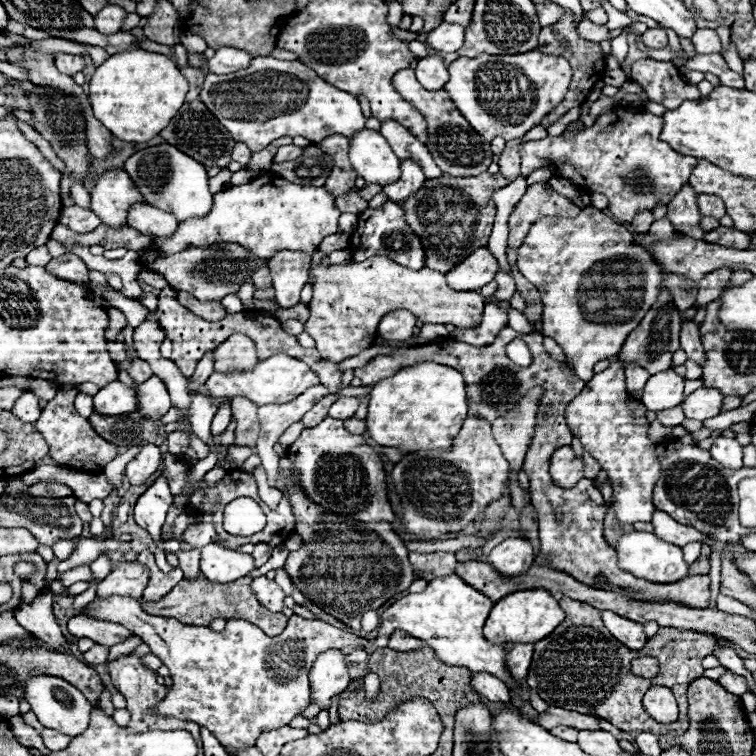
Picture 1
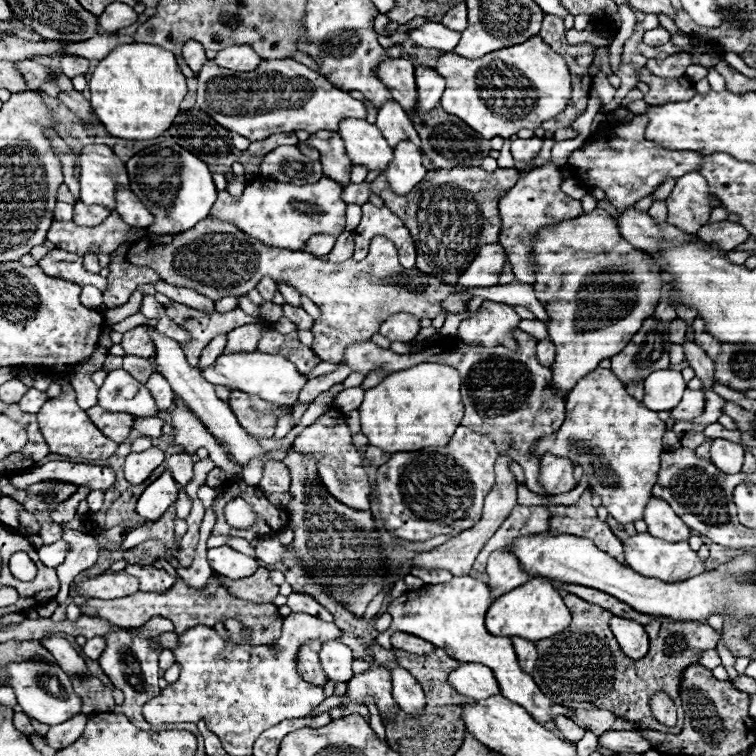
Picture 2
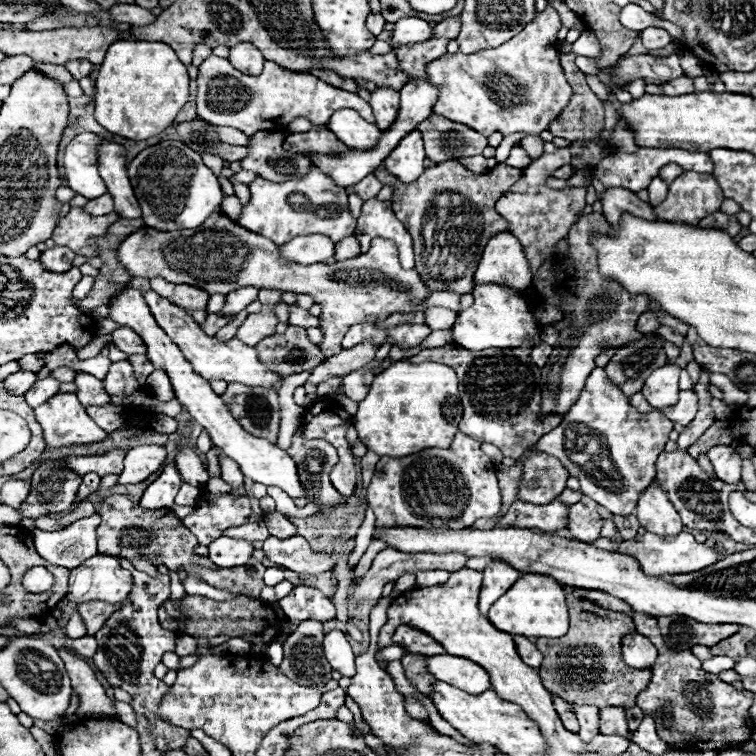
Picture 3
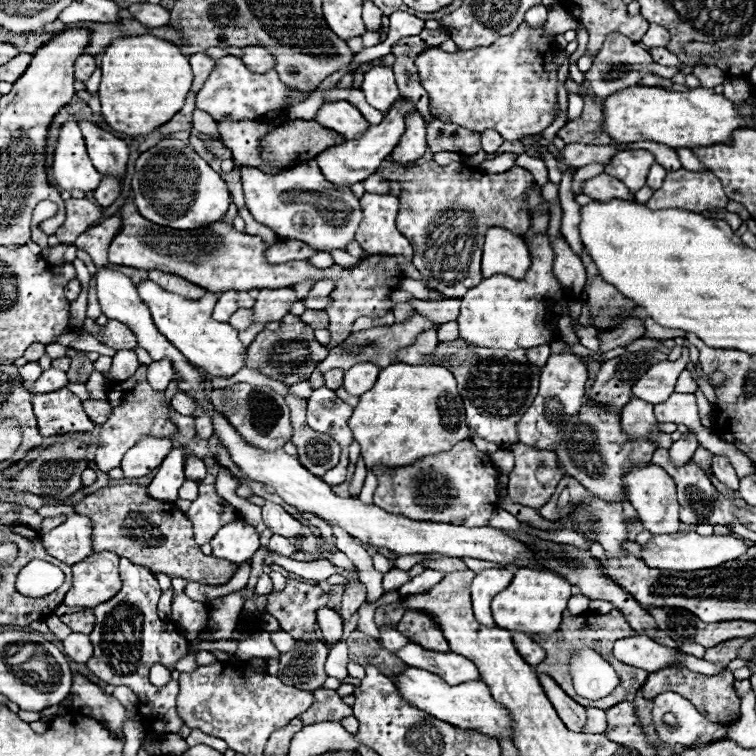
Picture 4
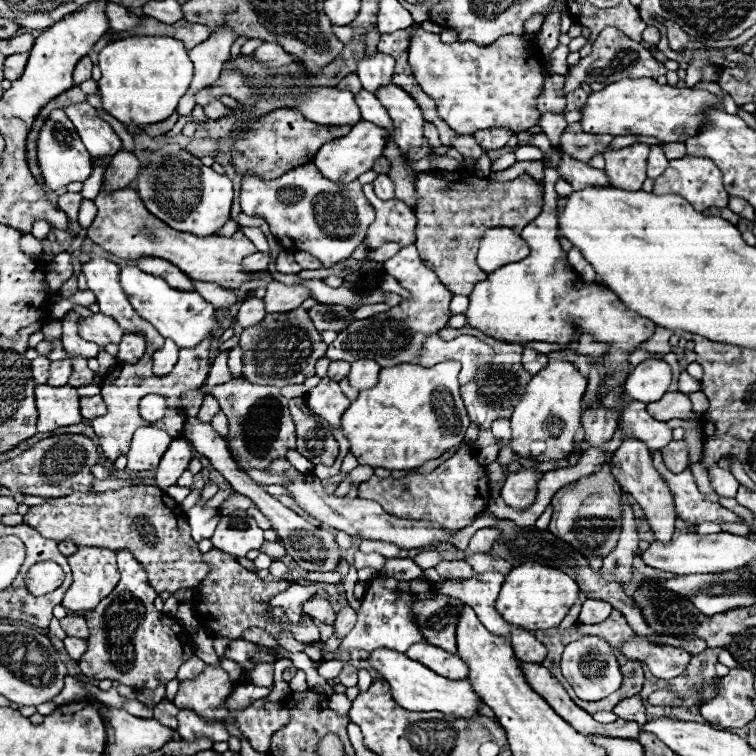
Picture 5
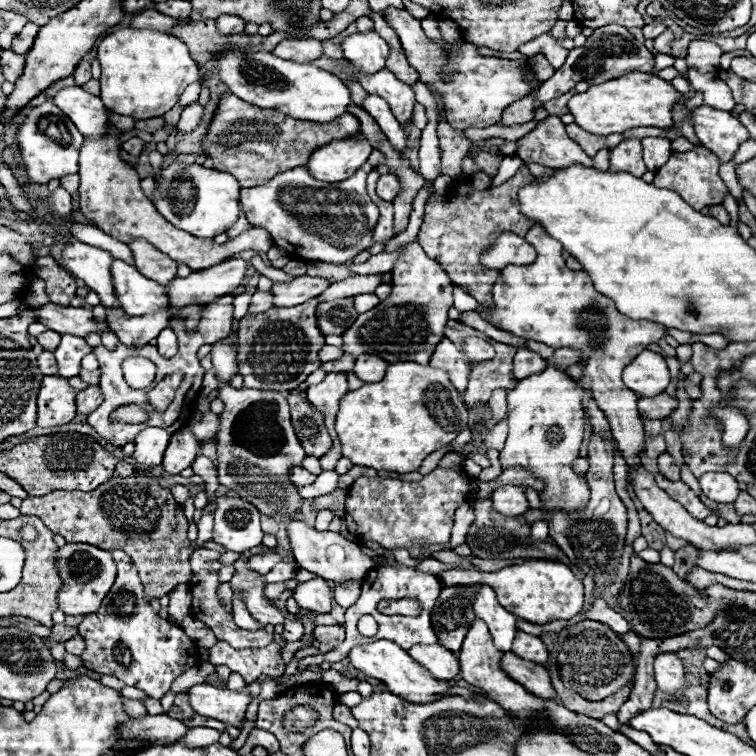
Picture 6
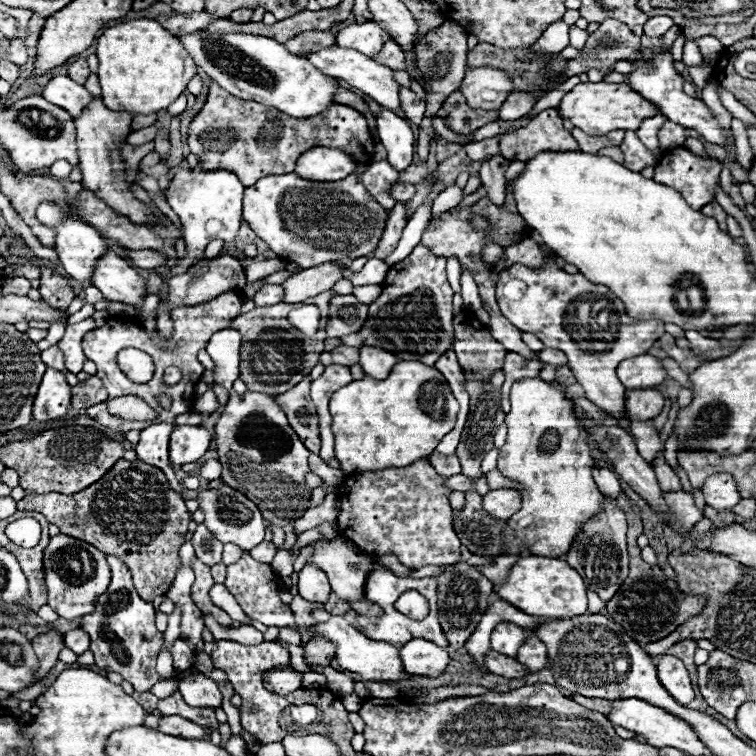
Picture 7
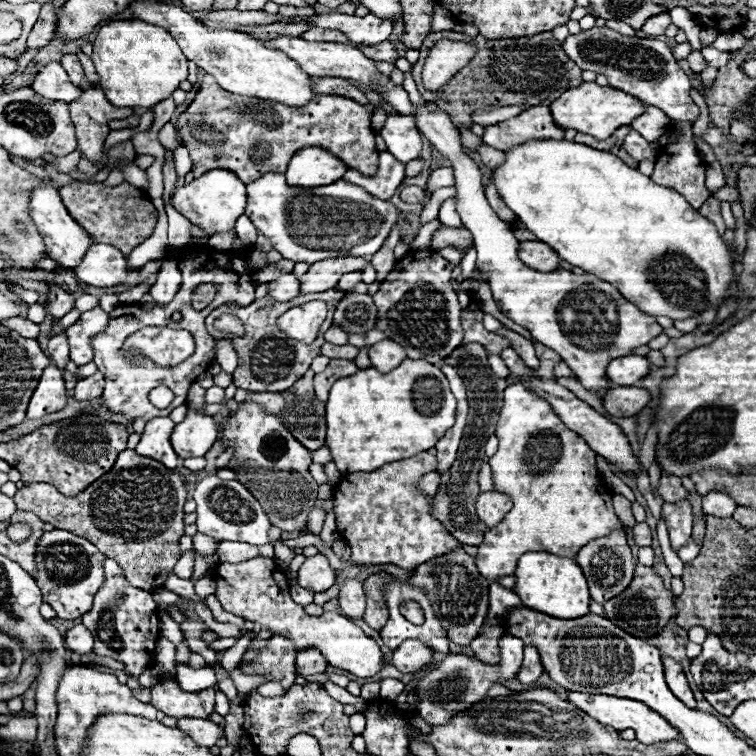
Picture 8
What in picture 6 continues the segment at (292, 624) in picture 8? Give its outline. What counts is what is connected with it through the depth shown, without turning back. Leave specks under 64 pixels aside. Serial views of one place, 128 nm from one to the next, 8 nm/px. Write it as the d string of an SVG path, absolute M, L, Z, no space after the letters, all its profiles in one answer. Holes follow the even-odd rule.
M240 554L240 558L234 562L234 576L230 580L234 594L242 596L242 602L246 604L248 612L262 624L284 624L284 616L272 606L272 602L264 594L266 580L262 574L248 568L248 558ZM376 640L376 642L370 642L370 644L360 644L360 646L354 646L348 654L348 660L350 664L364 672L368 678L376 678L380 680L382 684L388 686L388 690L396 696L404 696L404 700L408 702L422 702L422 704L428 704L428 702L434 702L438 700L436 694L444 694L450 686L442 680L434 680L432 676L428 676L428 672L418 664L414 662L406 650L402 650L398 644L390 642L390 640Z

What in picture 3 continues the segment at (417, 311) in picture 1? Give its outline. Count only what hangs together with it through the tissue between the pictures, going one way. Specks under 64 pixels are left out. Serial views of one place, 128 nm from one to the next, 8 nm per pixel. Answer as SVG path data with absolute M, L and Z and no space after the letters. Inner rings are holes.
M220 212L210 216L210 220L196 230L162 232L148 226L138 228L118 246L118 262L130 272L130 276L162 276L174 284L194 284L198 288L206 288L210 294L230 294L232 290L244 286L310 294L322 306L320 328L324 332L324 340L318 346L326 356L340 352L340 342L352 324L382 322L396 312L424 310L416 308L412 302L424 302L430 294L416 270L404 270L400 266L398 250L388 240L372 240L366 254L344 262L318 262L306 266L284 260L272 240L238 226Z

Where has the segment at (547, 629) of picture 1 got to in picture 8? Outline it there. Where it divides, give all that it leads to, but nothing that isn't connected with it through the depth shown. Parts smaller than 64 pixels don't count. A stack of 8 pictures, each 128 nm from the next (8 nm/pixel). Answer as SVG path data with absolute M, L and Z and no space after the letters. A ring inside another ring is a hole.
M526 552L518 560L514 576L516 576L514 592L520 596L522 604L532 610L538 610L542 614L562 618L562 620L580 618L590 612L588 582L582 574L582 568L572 558L560 558L548 552Z

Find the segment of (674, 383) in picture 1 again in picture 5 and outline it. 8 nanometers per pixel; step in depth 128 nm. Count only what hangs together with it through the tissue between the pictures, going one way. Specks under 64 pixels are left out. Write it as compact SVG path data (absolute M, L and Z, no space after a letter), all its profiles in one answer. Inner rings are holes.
M650 358L634 366L624 388L632 400L650 404L650 402L658 402L668 392L670 380L672 380L670 366L664 360Z

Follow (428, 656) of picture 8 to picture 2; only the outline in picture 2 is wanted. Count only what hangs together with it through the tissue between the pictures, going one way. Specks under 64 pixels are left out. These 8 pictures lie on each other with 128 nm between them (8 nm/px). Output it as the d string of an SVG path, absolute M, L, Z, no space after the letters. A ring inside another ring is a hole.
M462 662L458 668L454 668L448 674L448 678L450 678L450 686L456 692L470 696L474 700L500 694L500 688L498 688L494 674L490 672L490 668L486 668L482 664Z

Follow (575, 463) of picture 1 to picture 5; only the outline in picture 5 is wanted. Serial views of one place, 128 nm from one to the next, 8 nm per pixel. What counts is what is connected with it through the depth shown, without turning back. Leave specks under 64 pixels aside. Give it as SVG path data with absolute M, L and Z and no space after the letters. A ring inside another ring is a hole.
M496 418L496 420L492 422L490 430L492 430L492 434L494 434L496 438L500 438L500 440L504 440L504 442L510 440L510 420L506 420L506 418ZM522 468L516 474L508 474L508 478L500 490L502 500L510 508L526 510L528 506L532 506L532 502L536 498L536 482L540 480L540 476L542 476L542 472L528 470L528 468Z

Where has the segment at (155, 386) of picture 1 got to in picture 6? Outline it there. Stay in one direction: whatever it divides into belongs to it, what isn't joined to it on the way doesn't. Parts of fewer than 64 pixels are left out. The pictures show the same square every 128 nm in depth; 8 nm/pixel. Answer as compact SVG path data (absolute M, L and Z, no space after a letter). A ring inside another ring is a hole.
M164 328L164 330L158 334L156 340L158 340L158 352L160 352L162 356L166 356L166 358L174 356L178 344L176 344L176 334L174 334L172 328Z

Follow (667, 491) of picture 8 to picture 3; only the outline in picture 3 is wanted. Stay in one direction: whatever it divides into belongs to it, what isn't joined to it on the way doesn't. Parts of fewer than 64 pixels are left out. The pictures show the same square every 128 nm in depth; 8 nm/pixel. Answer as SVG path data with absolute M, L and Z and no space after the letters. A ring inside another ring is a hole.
M702 372L700 374L700 382L698 384L694 384L694 392L696 392L696 396L698 396L698 414L696 414L696 418L684 428L684 432L680 434L680 438L678 438L678 450L688 450L714 422L716 422L716 418L714 418L714 412L712 412L712 408L710 408L710 392L708 392L708 384L710 384L710 378L708 378L708 374L710 372Z

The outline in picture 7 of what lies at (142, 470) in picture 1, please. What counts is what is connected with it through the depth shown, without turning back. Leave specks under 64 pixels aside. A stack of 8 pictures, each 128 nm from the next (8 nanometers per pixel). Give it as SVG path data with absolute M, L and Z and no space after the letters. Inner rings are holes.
M160 422L144 428L140 432L140 442L136 444L136 454L142 462L154 464L158 468L172 470L170 458L168 458L168 440L174 424Z

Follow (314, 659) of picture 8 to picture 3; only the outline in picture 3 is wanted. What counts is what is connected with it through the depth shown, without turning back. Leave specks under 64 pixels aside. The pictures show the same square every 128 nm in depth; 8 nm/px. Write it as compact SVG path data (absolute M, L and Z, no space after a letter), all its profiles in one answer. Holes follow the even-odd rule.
M386 548L376 554L372 568L352 588L352 600L356 602L378 600L382 596L384 584L398 580L404 572L418 572L418 570L456 572L464 564L466 564L466 556L462 554L432 554L432 552L406 554L406 552L398 552L396 548Z

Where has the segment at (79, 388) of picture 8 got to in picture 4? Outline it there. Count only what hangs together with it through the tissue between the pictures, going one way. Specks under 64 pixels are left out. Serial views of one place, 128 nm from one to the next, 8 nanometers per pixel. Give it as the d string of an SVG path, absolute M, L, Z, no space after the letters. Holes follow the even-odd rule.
M84 400L82 402L88 418L94 422L94 424L104 424L110 416L110 404L108 400Z

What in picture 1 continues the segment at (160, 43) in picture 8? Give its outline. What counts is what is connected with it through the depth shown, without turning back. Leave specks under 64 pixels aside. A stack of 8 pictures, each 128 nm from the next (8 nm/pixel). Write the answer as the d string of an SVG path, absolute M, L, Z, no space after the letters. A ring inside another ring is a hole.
M142 48L112 54L96 68L90 80L90 102L94 116L124 142L148 142L158 136L184 104L188 82L166 54Z

